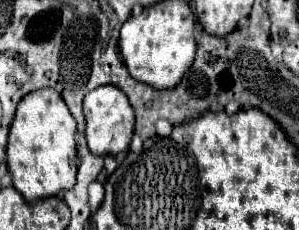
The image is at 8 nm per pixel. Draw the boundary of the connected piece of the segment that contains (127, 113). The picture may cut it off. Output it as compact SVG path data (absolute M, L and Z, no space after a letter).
M102 86L86 94L84 98L84 116L86 116L86 142L92 154L116 156L128 150L134 134L134 112L122 90L116 86Z

